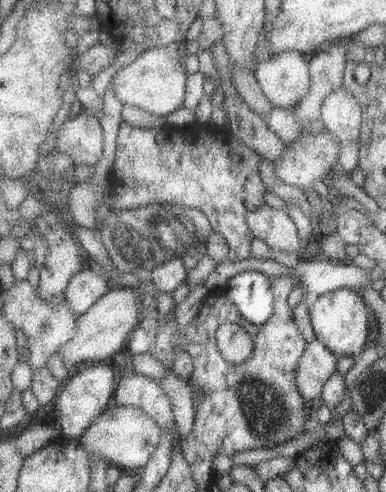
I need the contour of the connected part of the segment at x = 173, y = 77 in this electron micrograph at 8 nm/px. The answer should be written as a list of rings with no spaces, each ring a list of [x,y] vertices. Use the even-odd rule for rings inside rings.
[[[173,42],[167,46],[151,46],[131,64],[117,70],[116,75],[112,77],[111,91],[122,107],[128,105],[136,108],[136,113],[153,113],[163,117],[183,108],[189,79],[183,64],[188,57],[185,46],[185,42]]]

